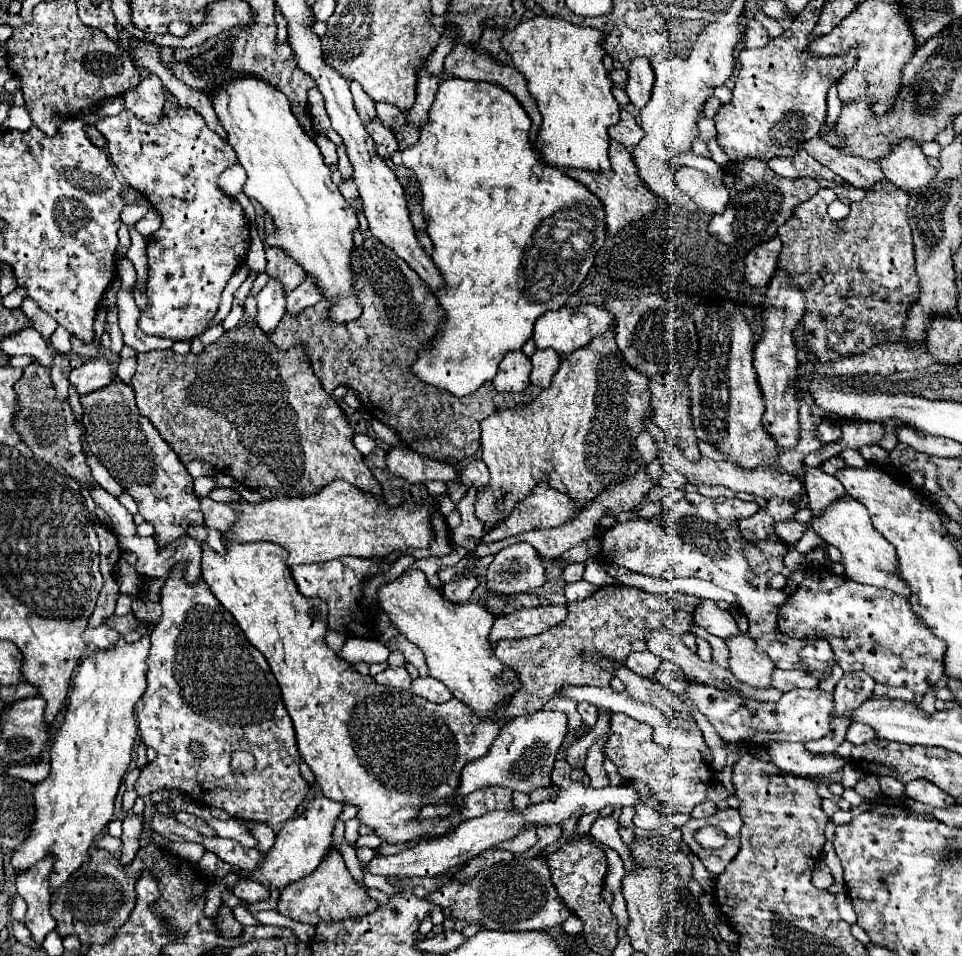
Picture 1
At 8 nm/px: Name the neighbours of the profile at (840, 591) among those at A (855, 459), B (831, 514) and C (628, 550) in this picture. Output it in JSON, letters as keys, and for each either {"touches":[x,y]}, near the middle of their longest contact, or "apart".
{"A":"apart","B":{"touches":[875,586]},"C":{"touches":[781,630]}}

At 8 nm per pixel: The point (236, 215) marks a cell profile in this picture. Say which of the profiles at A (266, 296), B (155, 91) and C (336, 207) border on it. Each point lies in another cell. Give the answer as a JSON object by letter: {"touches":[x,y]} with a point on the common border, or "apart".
{"A":"apart","B":{"touches":[145,122]},"C":{"touches":[233,149]}}

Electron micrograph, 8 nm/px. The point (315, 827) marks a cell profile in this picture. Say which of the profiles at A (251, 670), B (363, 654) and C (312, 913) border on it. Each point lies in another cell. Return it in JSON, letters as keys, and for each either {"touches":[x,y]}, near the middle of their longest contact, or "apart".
{"A":{"touches":[284,821]},"B":"apart","C":{"touches":[307,874]}}

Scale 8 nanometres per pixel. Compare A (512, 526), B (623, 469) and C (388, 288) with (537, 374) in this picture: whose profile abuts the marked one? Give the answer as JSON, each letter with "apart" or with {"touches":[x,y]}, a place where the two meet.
{"A":"apart","B":{"touches":[555,374]},"C":{"touches":[536,385]}}

